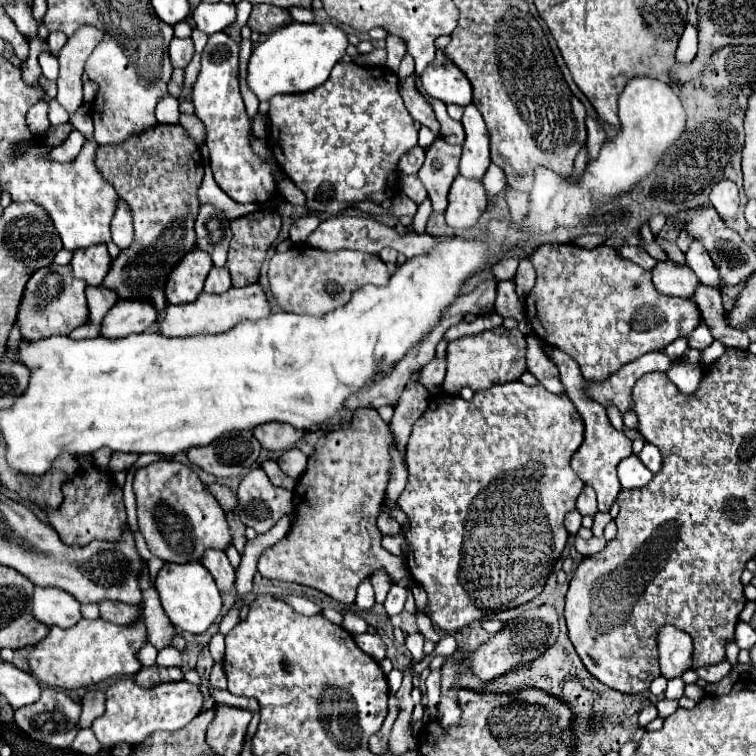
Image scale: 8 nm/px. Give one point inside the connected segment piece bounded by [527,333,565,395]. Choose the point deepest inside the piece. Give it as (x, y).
(539, 364)

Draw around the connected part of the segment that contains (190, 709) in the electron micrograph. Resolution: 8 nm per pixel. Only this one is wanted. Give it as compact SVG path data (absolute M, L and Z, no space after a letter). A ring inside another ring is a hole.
M121 679L107 689L107 711L93 721L91 729L105 751L119 741L137 745L157 729L175 731L185 727L193 717L201 713L201 705L203 705L203 695L199 687L187 681L163 683L153 689L143 689L129 679Z

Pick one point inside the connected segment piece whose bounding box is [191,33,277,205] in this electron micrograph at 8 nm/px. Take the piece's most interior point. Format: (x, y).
(245, 177)

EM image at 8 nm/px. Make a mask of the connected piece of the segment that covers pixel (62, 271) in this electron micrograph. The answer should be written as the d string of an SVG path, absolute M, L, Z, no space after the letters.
M51 263L49 267L35 271L25 287L25 293L19 305L17 321L19 321L23 339L35 341L51 335L69 335L75 327L83 325L89 315L87 301L85 301L85 287L87 287L85 281L73 275L71 265Z

